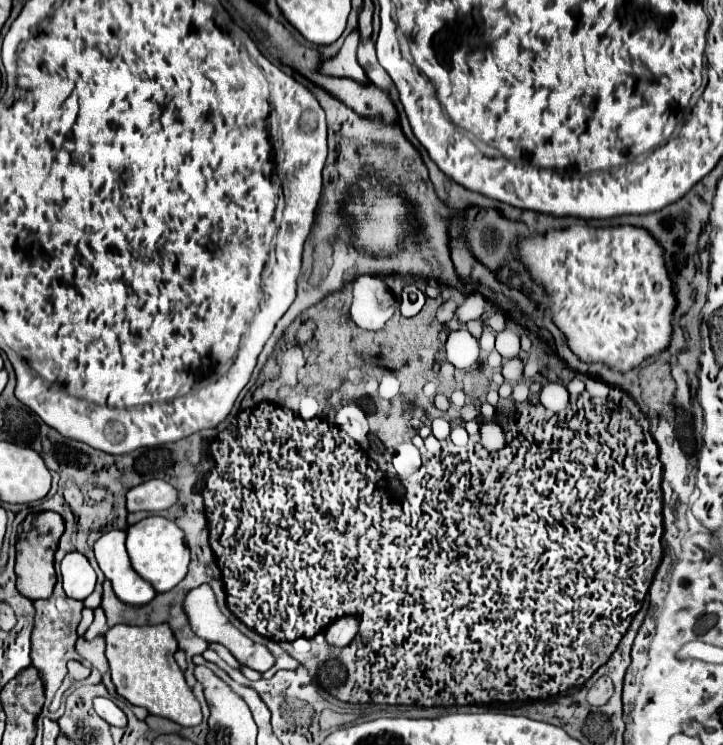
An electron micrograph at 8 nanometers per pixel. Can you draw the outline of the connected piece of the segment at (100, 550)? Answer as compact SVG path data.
M125 531L105 533L95 543L95 557L105 577L113 583L115 595L123 603L145 605L157 595L153 585L135 573L125 549Z

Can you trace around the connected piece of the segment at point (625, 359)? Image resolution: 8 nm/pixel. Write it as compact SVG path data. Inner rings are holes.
M575 225L575 227L567 227L563 231L555 231L555 233L547 233L547 235L533 233L531 239L527 239L527 243L519 243L519 247L515 247L515 255L517 255L517 259L523 259L523 263L527 263L527 271L531 271L531 279L535 279L535 283L539 283L539 287L543 287L547 291L547 295L551 297L551 319L561 329L561 333L567 337L569 349L583 363L603 363L615 373L625 373L625 371L639 367L647 357L659 355L669 347L671 311L675 311L675 289L671 287L671 277L667 275L667 267L663 263L663 247L659 247L659 243L655 243L655 239L651 239L649 231L645 231L641 227L631 227L631 225L623 225L623 227L581 227L581 225Z

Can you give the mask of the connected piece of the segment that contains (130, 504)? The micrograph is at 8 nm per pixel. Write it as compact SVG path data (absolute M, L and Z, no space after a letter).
M151 479L145 485L133 487L127 493L127 509L129 511L163 511L177 503L177 491L171 483L163 479Z

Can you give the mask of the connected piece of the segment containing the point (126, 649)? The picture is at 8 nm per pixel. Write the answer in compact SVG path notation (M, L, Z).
M169 623L143 627L115 625L105 633L105 641L111 679L121 697L125 697L131 705L145 707L151 715L167 717L183 727L195 727L201 723L201 705L191 687L185 683L183 671L173 657L177 651L177 639Z

